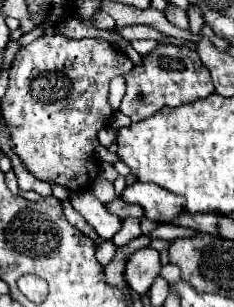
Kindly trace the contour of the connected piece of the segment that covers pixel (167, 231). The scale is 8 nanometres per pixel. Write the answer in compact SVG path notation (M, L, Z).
M160 225L154 233L150 233L152 239L168 239L168 241L174 241L174 239L180 239L180 237L192 237L192 235L198 235L194 233L192 229L186 229L186 227L176 227L176 225Z

